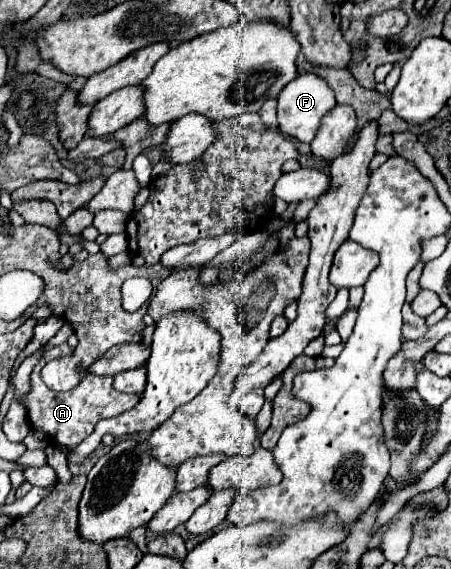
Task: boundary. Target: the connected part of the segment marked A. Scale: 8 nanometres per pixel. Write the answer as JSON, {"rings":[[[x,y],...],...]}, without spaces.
{"rings":[[[61,343],[57,347],[51,347],[47,351],[43,351],[41,359],[37,361],[33,373],[31,373],[31,393],[27,395],[25,399],[25,407],[27,407],[27,413],[29,413],[29,421],[35,429],[43,429],[49,437],[51,443],[57,443],[57,445],[63,445],[67,449],[75,449],[85,437],[89,437],[95,429],[95,425],[101,421],[101,419],[109,419],[109,417],[115,417],[115,415],[121,415],[123,411],[129,411],[131,407],[137,405],[139,397],[137,395],[125,395],[125,393],[119,393],[113,389],[113,377],[105,375],[105,377],[99,377],[99,375],[93,375],[93,373],[87,373],[87,377],[83,377],[81,385],[67,391],[67,393],[57,393],[57,391],[51,391],[47,389],[47,385],[43,383],[41,379],[41,369],[47,361],[51,359],[57,359],[57,357],[65,357],[65,355],[71,355],[73,349],[67,345],[67,343]]]}

